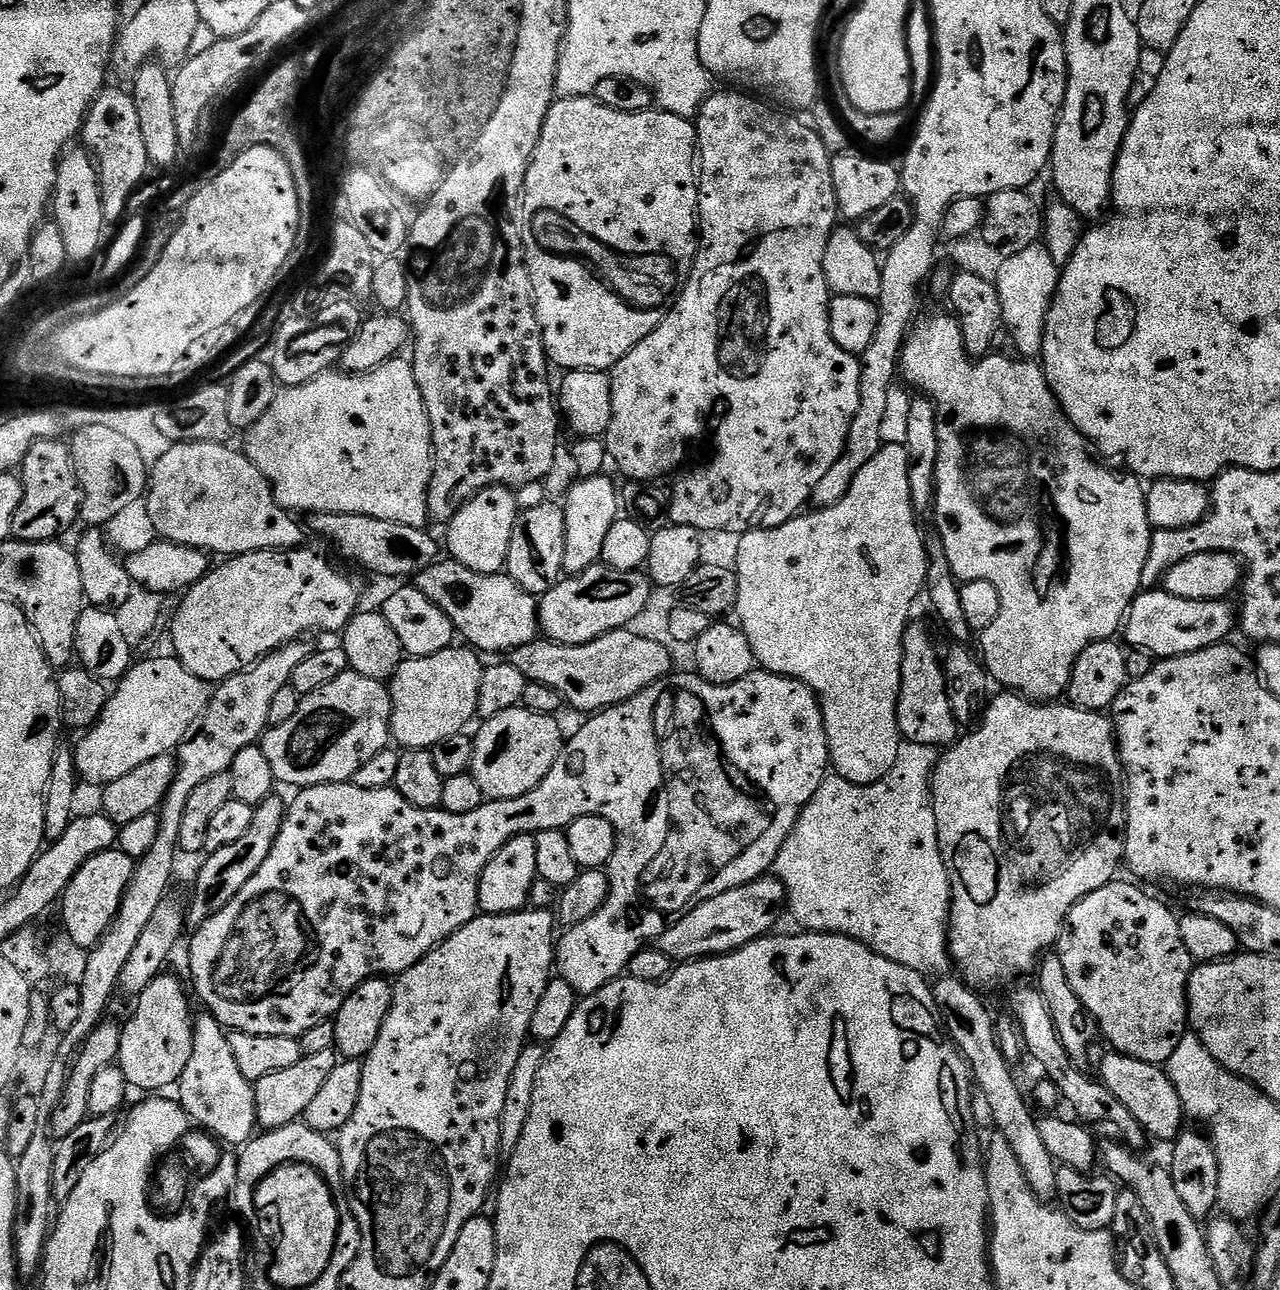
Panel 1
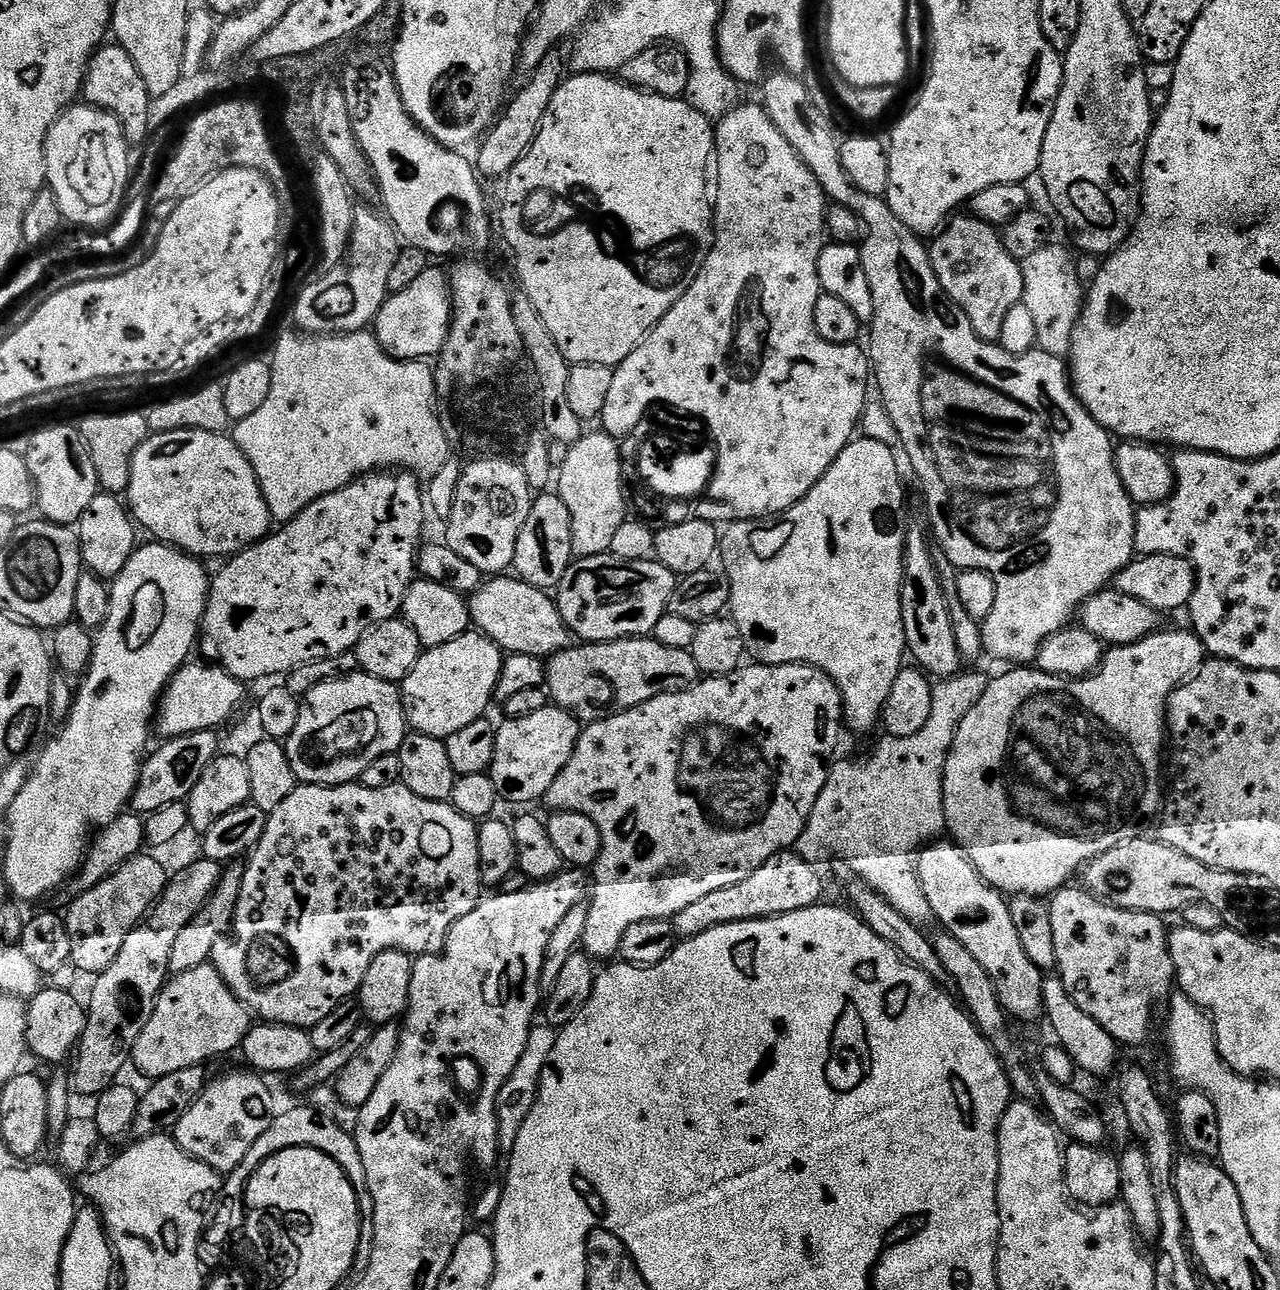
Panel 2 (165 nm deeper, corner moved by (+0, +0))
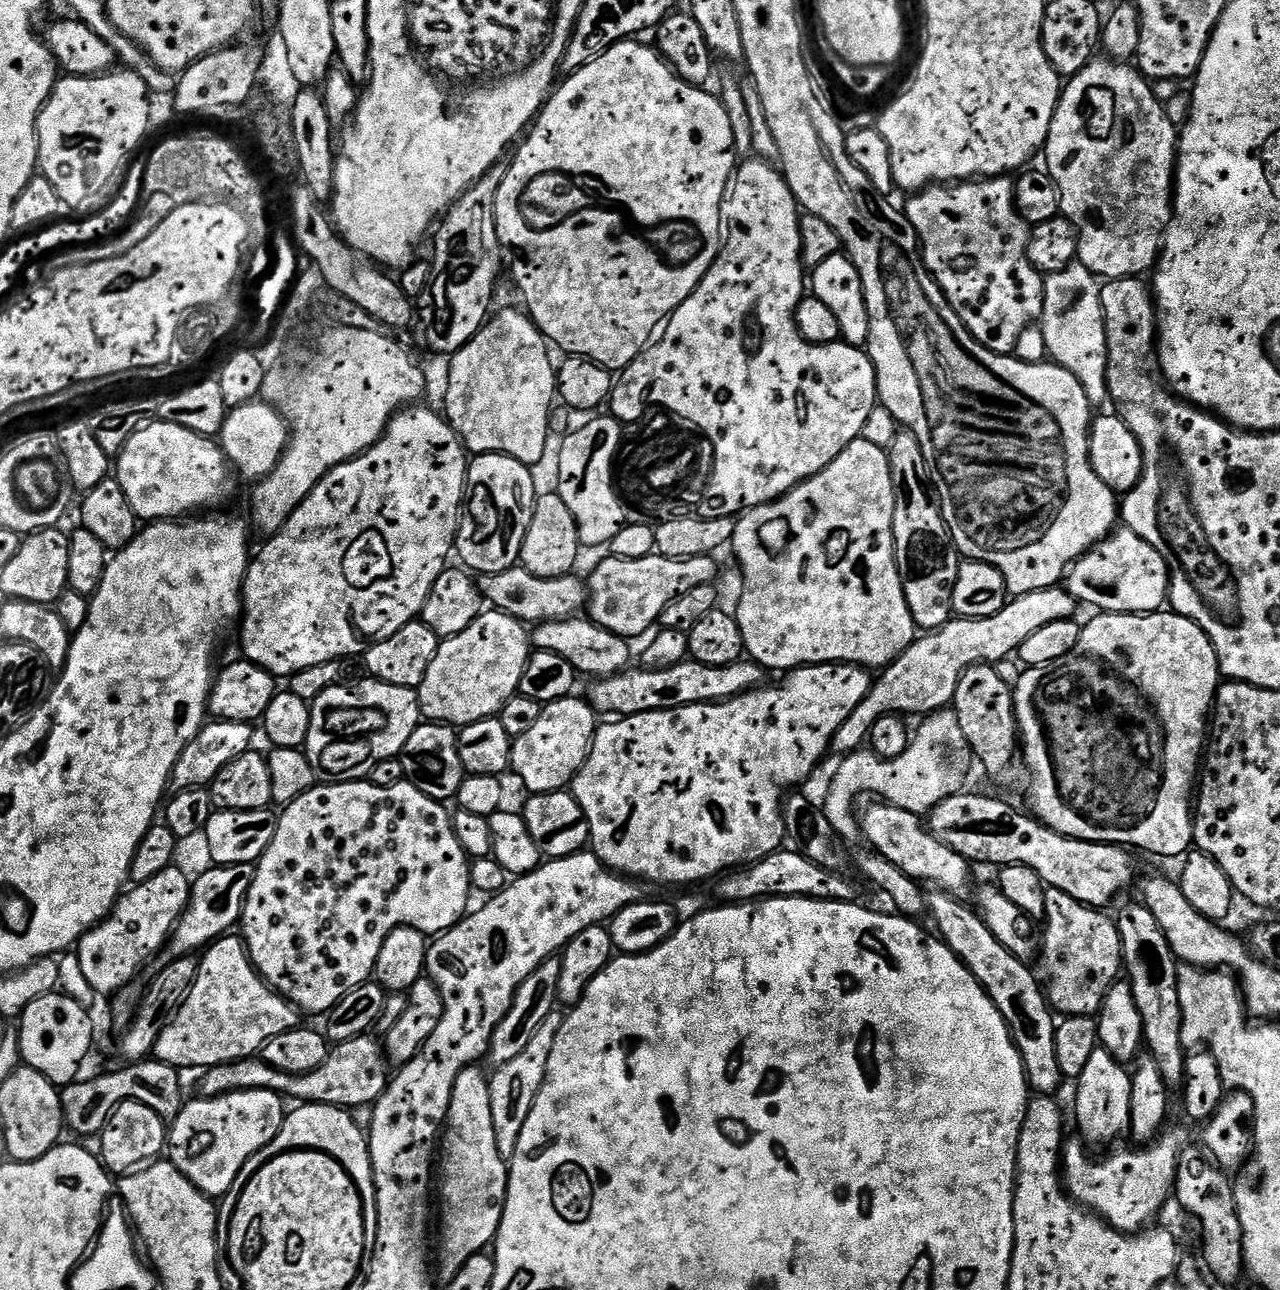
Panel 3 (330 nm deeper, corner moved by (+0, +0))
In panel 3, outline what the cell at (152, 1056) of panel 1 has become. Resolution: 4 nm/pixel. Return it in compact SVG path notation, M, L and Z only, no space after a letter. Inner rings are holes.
M225 934L219 940L212 941L203 949L199 962L196 981L193 982L188 997L158 1038L154 1049L155 1059L177 1070L207 1070L219 1064L234 1064L238 1060L255 1057L264 1044L270 1042L270 1038L278 1038L278 1034L286 1034L286 1030L301 1027L301 1013L262 979L239 935Z

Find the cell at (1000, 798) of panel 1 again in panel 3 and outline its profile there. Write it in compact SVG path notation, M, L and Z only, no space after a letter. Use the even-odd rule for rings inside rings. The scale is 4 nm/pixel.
M1171 610L1143 614L1134 612L1096 614L1088 625L1085 623L1081 627L1078 646L1074 646L1070 654L1066 654L1057 664L1046 664L1043 668L1025 667L1023 671L1024 673L1014 680L1012 701L1016 711L1022 764L1028 767L1027 807L1031 815L1050 830L1075 840L1141 848L1152 856L1183 857L1194 844L1192 838L1194 808L1190 801L1193 799L1194 785L1198 780L1198 765L1206 751L1206 733L1210 728L1209 716L1216 703L1216 692L1222 683L1218 654L1206 633L1190 618L1180 616Z

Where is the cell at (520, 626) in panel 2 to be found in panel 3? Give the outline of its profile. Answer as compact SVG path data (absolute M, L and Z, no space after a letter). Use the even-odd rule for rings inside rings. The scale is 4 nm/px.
M588 618L548 620L545 624L535 625L530 632L530 644L533 649L553 652L566 658L566 662L570 662L570 666L574 666L574 670L581 677L617 676L619 672L625 671L634 660L634 652L632 656L632 648L628 645L631 643L625 637L592 623Z

